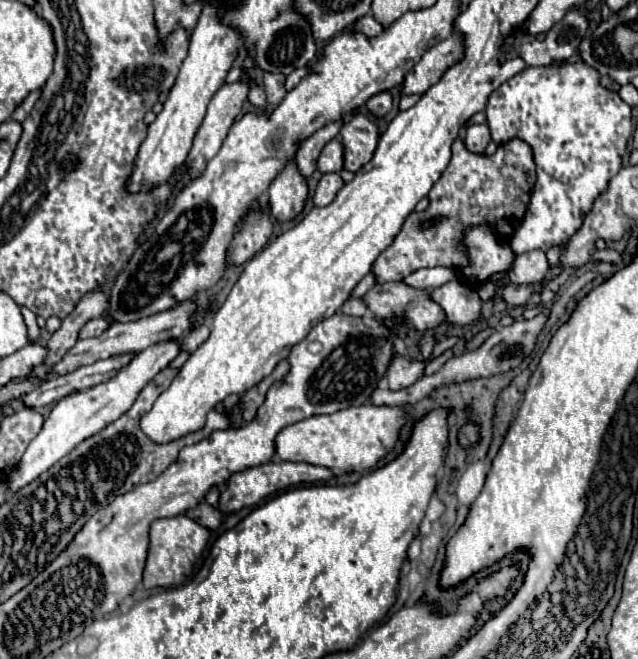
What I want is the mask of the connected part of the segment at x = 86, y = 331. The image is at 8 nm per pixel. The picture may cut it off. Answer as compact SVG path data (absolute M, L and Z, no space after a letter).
M92 319L88 321L82 329L80 329L80 339L88 339L88 337L98 337L100 333L104 333L104 329L108 329L108 321L106 319Z

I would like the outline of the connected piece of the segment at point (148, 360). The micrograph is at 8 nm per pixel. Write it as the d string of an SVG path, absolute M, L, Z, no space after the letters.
M176 339L150 345L148 349L140 351L132 359L132 363L126 365L124 369L120 369L118 375L112 377L110 381L60 399L56 403L56 407L52 409L52 413L48 415L48 419L44 421L44 427L38 433L38 437L28 445L20 463L16 465L16 469L12 469L12 473L8 475L8 495L12 495L14 491L22 489L28 483L32 483L36 477L40 477L40 473L48 471L54 463L58 463L62 457L66 457L78 443L100 433L108 423L112 423L112 421L116 421L116 417L124 415L136 401L140 389L144 389L154 379L154 375L158 375L158 371L168 367L168 363L178 353L180 353L180 347L178 347Z

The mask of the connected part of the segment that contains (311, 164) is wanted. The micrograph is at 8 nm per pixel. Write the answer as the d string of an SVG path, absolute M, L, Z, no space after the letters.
M342 121L328 123L326 127L322 127L320 131L316 131L310 139L306 139L306 141L300 145L300 149L298 149L298 153L296 153L296 167L298 167L298 171L300 171L300 175L302 175L304 179L310 179L310 175L316 171L316 159L318 159L318 155L320 155L320 149L322 149L330 139L334 139L334 137L338 135L340 125L342 125Z

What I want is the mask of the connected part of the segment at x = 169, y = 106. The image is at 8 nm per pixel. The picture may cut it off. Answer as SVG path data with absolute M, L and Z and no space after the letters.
M208 1L202 9L202 15L198 19L198 25L194 27L194 33L190 37L190 49L188 57L184 59L178 79L174 87L170 89L170 95L164 103L162 113L156 117L156 121L148 127L148 137L140 145L136 169L130 179L128 189L132 193L152 189L158 183L164 183L174 169L186 161L188 151L192 149L194 135L206 115L206 107L212 99L212 95L224 85L226 73L232 67L232 63L238 59L238 55L244 51L244 37L230 25L222 23L218 19L218 9L224 7L222 1Z

